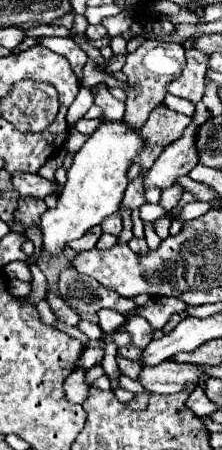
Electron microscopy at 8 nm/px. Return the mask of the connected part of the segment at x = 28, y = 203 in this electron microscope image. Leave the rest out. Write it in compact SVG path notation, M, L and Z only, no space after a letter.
M20 197L18 199L18 211L16 217L18 221L28 229L32 225L40 225L40 217L46 211L46 203L36 197Z

